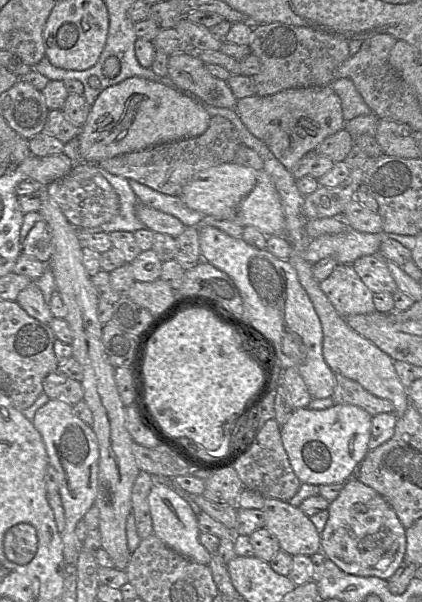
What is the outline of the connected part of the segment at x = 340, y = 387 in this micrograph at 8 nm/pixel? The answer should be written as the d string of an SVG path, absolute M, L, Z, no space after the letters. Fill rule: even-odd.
M339 373L335 374L335 388L331 398L334 405L355 405L367 411L371 416L380 413L394 413L395 411L391 401L373 395L358 382Z

